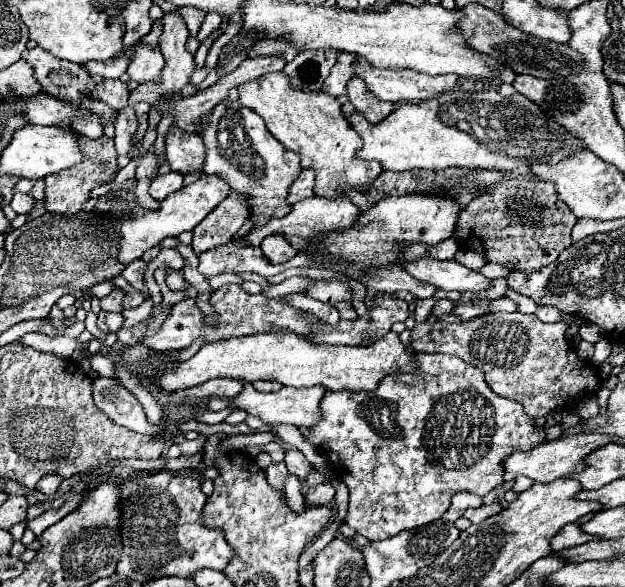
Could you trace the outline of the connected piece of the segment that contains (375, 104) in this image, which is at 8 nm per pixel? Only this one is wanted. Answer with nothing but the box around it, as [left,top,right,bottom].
[347,76,393,124]

